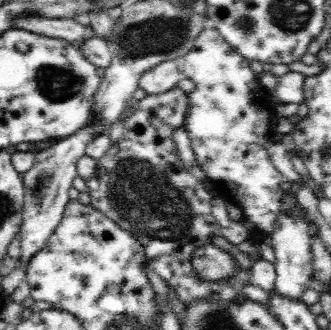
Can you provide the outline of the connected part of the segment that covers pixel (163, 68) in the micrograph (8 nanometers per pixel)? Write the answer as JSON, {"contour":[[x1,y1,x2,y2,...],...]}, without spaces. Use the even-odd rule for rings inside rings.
{"contour":[[167,60,145,72,138,83,148,95,155,95,172,90,182,79,176,60]]}

